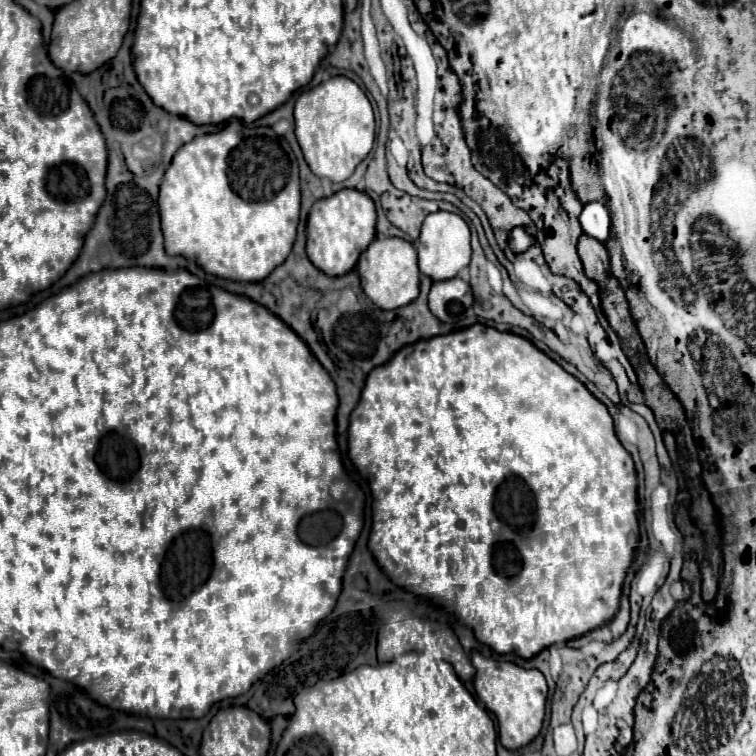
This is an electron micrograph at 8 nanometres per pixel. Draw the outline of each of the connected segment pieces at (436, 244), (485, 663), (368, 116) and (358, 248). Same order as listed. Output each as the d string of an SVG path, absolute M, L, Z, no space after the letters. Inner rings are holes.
M438 211L434 215L428 215L422 225L422 233L416 241L418 251L418 267L424 275L428 275L432 281L446 281L458 275L462 267L470 263L472 247L470 247L470 229L462 217L448 211Z
M480 653L472 655L472 665L476 669L476 695L496 715L500 743L508 751L518 751L520 747L526 747L540 733L546 715L548 685L544 675L538 669L522 669L514 663L504 663L504 667L500 667L496 661L484 659Z
M332 77L328 83L320 83L310 91L304 91L294 107L294 119L296 119L296 139L300 143L300 149L304 153L306 163L310 165L312 173L324 179L330 179L332 183L346 181L356 165L370 153L374 145L374 111L366 97L366 93L350 79L346 77Z
M342 189L332 197L320 199L312 205L306 227L306 251L310 261L330 277L340 277L352 271L358 257L376 237L376 207L374 201L358 189Z

